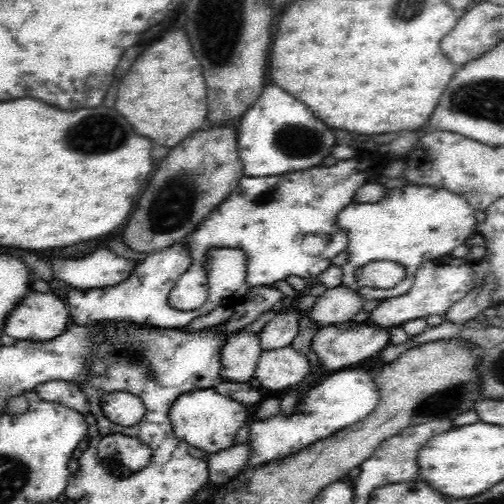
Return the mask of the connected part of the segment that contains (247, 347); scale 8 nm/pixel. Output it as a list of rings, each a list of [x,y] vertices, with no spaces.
[[[244,329],[233,332],[220,350],[220,381],[250,383],[262,351],[259,332],[253,334]]]

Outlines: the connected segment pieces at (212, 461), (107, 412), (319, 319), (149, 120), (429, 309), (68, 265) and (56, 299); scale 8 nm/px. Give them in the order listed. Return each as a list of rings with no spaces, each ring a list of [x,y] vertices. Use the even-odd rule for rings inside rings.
[[[246,442],[232,445],[226,450],[210,454],[204,459],[207,462],[209,482],[217,487],[226,486],[238,474],[244,472],[249,457],[249,446]]]
[[[128,392],[103,393],[100,396],[101,412],[107,420],[127,428],[138,424],[146,413],[144,403]]]
[[[342,285],[326,291],[318,297],[307,316],[320,327],[349,322],[362,310],[365,300],[353,290]]]
[[[174,30],[152,42],[118,86],[116,110],[132,124],[134,132],[158,146],[178,146],[186,136],[207,126],[206,84],[202,68],[192,54],[188,36]]]
[[[444,255],[441,258],[423,262],[415,272],[408,292],[382,299],[381,303],[369,312],[368,322],[376,327],[388,328],[388,326],[401,326],[404,322],[415,318],[426,318],[430,314],[444,316],[454,303],[458,303],[474,288],[474,277],[471,266],[461,258]]]
[[[98,248],[78,258],[52,258],[48,265],[54,278],[70,284],[74,289],[92,290],[118,285],[140,262],[142,260],[128,260],[106,248]]]
[[[32,292],[10,311],[2,332],[16,341],[46,342],[69,326],[68,307],[60,292]]]

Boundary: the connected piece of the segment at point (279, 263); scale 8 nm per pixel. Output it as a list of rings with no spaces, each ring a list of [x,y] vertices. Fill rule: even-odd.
[[[370,156],[355,157],[350,160],[340,160],[328,168],[318,165],[296,173],[284,173],[278,176],[249,177],[244,175],[236,190],[233,190],[198,226],[185,236],[183,243],[187,246],[187,252],[191,258],[188,270],[180,276],[177,283],[171,288],[168,304],[176,310],[196,310],[200,308],[208,298],[209,282],[207,270],[204,268],[206,253],[210,248],[240,248],[246,255],[245,279],[248,286],[273,286],[278,280],[285,280],[287,276],[294,274],[300,278],[320,277],[340,252],[344,252],[348,246],[348,237],[340,233],[337,226],[337,214],[348,204],[353,202],[354,193],[365,184],[374,182],[378,176],[382,176],[382,170],[386,164],[378,164],[371,160]],[[308,234],[322,236],[328,240],[326,248],[316,254],[308,254],[302,251],[302,239]]]

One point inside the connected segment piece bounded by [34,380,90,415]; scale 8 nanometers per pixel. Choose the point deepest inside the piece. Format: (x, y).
(67, 394)

